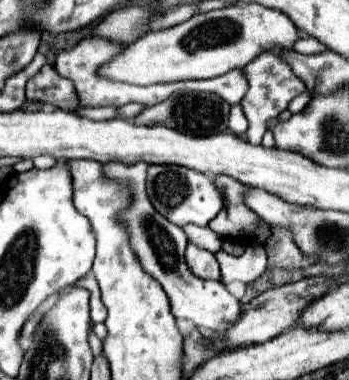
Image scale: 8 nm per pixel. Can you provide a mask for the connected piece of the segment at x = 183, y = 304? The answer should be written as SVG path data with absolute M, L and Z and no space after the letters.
M105 164L105 176L117 178L133 188L133 202L131 206L121 214L123 222L129 228L131 234L131 246L135 248L137 258L143 264L143 270L151 274L165 290L171 314L175 318L191 320L199 330L225 330L229 324L233 324L239 318L239 300L227 292L227 288L219 280L203 280L199 276L193 276L185 262L185 244L183 244L183 228L171 224L165 216L155 212L151 206L147 194L145 194L145 180L147 180L147 164Z

